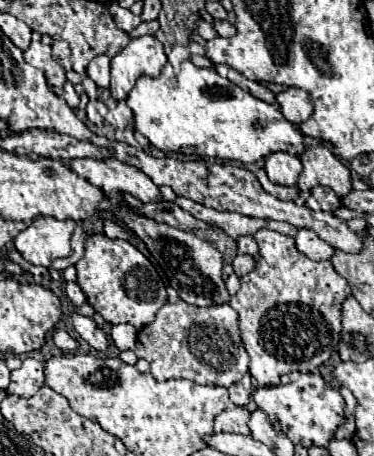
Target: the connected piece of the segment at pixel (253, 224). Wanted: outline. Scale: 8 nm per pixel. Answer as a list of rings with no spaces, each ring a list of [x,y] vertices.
[[[177,197],[175,203],[183,209],[183,211],[189,211],[193,217],[201,219],[201,221],[207,221],[219,229],[223,229],[227,235],[231,237],[241,237],[241,235],[255,235],[261,227],[269,227],[269,229],[275,229],[279,233],[285,233],[285,235],[295,235],[297,233],[297,227],[289,225],[289,223],[281,223],[281,221],[263,221],[263,219],[253,219],[253,217],[243,217],[243,215],[237,215],[237,213],[219,213],[215,209],[209,209],[201,203],[195,203],[187,197]]]

